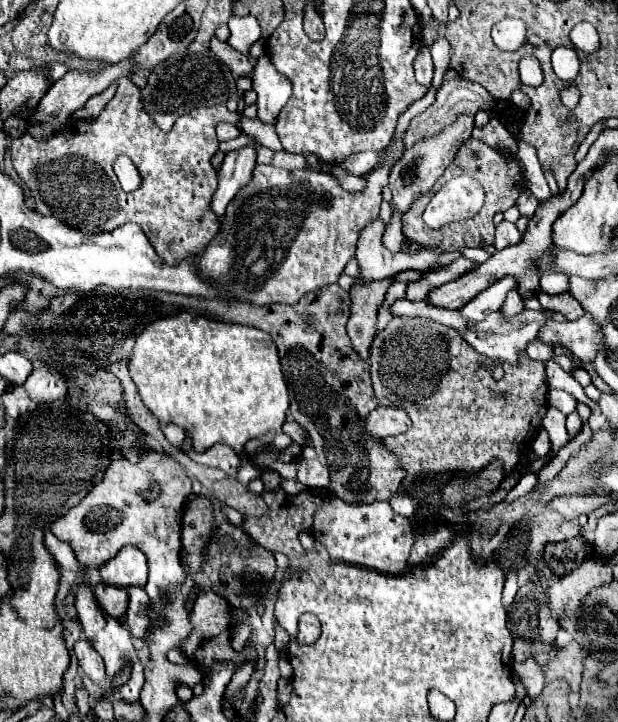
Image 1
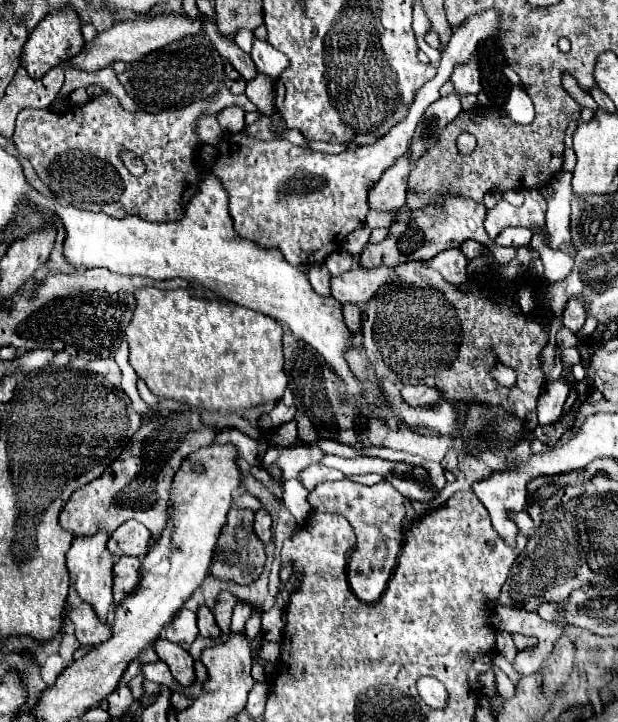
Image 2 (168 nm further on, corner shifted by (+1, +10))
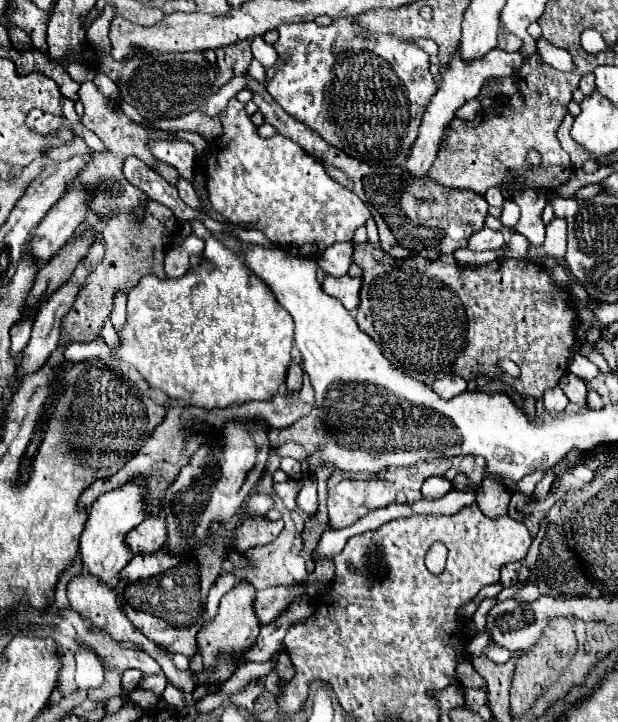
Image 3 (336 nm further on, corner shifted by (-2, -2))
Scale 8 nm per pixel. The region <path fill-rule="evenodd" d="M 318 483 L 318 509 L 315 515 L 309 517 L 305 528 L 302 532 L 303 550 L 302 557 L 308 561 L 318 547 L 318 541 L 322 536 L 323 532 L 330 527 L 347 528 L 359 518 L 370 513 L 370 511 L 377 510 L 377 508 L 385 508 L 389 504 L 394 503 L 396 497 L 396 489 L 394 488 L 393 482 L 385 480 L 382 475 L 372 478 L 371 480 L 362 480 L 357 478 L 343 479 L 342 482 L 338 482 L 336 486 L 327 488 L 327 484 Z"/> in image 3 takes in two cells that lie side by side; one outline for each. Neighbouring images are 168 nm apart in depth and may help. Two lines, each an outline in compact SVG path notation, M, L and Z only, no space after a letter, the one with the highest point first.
M382 475L372 478L371 480L362 480L357 478L343 479L336 486L327 489L327 512L329 517L329 525L331 527L347 528L359 518L377 510L377 508L385 508L389 504L394 503L396 497L396 489L393 482L385 480Z
M322 482L318 483L318 509L315 512L315 515L309 517L307 520L305 528L302 532L302 540L303 543L303 550L302 550L302 557L308 561L318 547L318 541L322 536L323 532L330 528L329 525L329 517L327 512L327 484L322 484Z

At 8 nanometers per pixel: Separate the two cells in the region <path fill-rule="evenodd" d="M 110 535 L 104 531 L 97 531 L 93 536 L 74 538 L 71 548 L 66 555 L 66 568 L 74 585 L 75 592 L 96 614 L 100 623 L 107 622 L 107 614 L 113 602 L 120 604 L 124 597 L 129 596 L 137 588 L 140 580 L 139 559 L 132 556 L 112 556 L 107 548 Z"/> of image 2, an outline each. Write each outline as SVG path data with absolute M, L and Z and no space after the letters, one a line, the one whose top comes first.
M97 531L93 536L74 538L66 555L66 568L75 587L75 592L79 594L82 602L91 605L96 619L102 624L107 622L107 614L109 614L109 608L113 604L112 568L117 559L108 551L106 544L109 537L110 535L106 532Z
M120 556L116 559L112 568L112 591L115 605L120 604L124 597L129 596L137 588L140 580L140 564L139 559L132 556Z

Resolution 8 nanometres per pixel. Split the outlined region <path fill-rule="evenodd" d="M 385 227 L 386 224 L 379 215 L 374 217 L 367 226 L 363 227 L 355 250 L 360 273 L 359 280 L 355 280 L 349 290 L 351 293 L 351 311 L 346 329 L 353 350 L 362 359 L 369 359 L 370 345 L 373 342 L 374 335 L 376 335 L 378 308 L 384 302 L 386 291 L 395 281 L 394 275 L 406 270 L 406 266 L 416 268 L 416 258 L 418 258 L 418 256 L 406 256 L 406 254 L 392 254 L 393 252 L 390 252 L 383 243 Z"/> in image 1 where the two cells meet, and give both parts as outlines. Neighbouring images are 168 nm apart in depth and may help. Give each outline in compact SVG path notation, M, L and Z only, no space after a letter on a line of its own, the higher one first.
M380 216L374 217L367 226L363 227L355 250L355 257L359 262L359 280L362 284L379 281L387 276L394 276L406 266L416 268L418 256L406 256L406 254L392 254L384 246L383 235L386 224Z
M394 276L362 284L355 280L350 287L351 311L346 325L353 350L362 359L369 359L370 345L376 335L378 308L384 302L386 291L394 283Z

